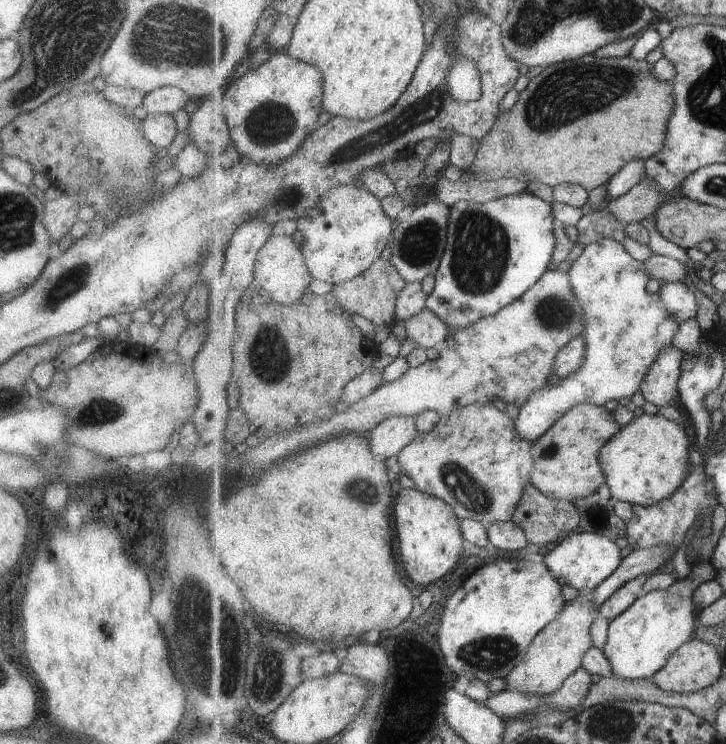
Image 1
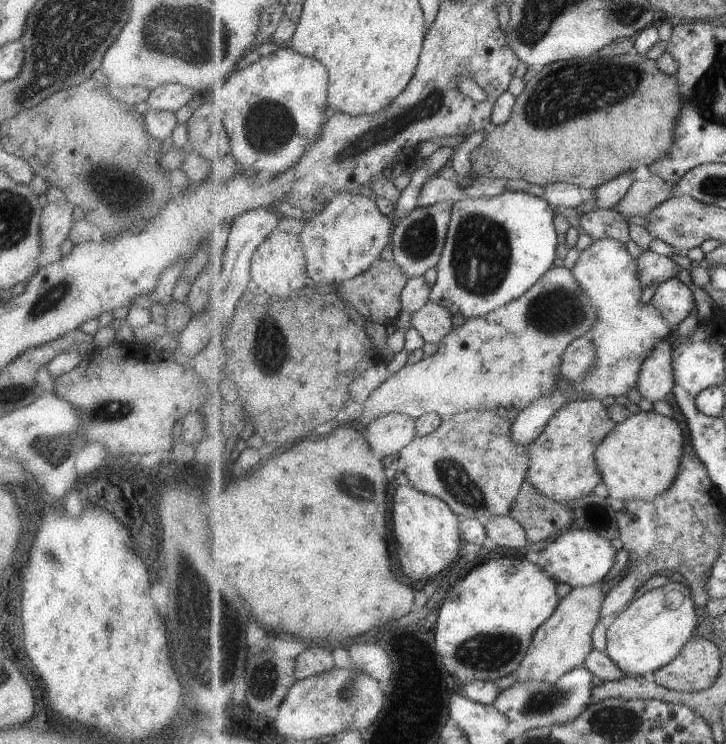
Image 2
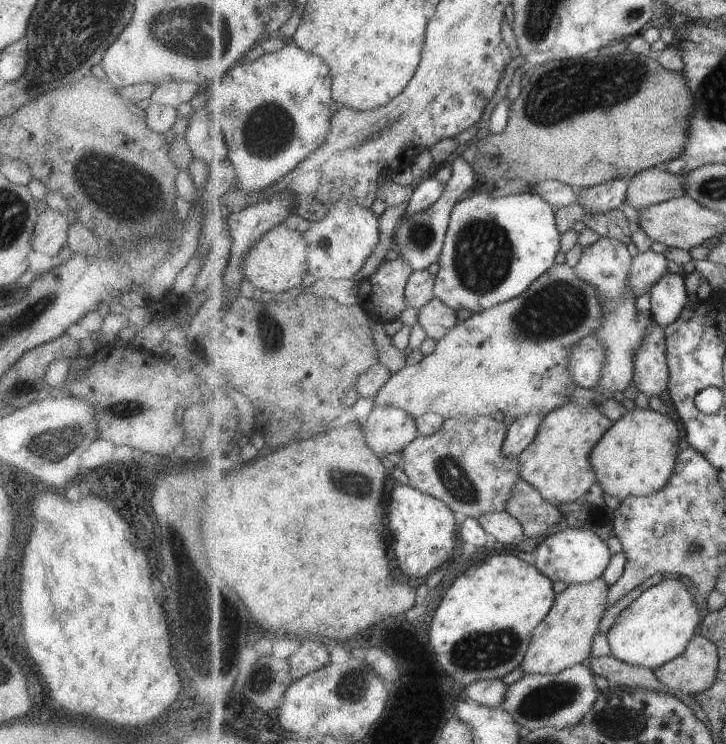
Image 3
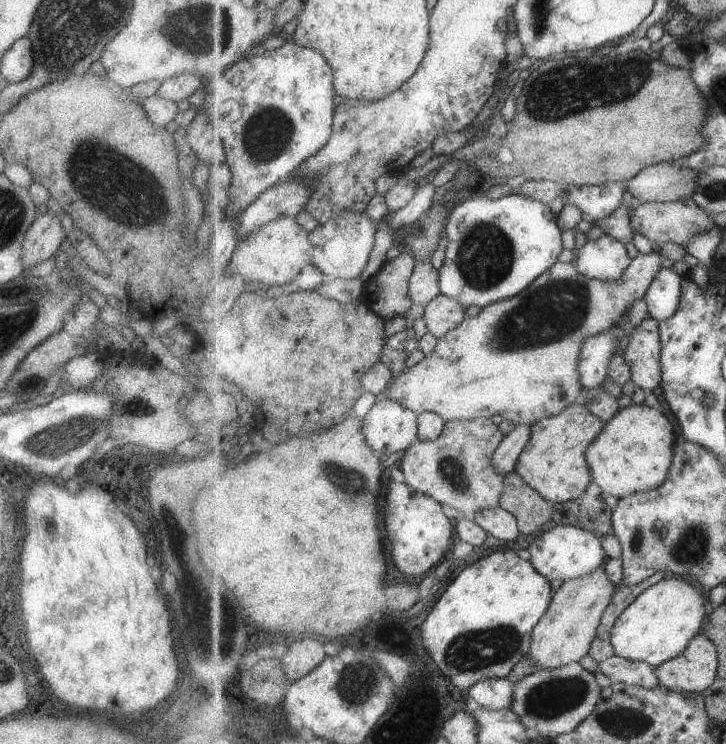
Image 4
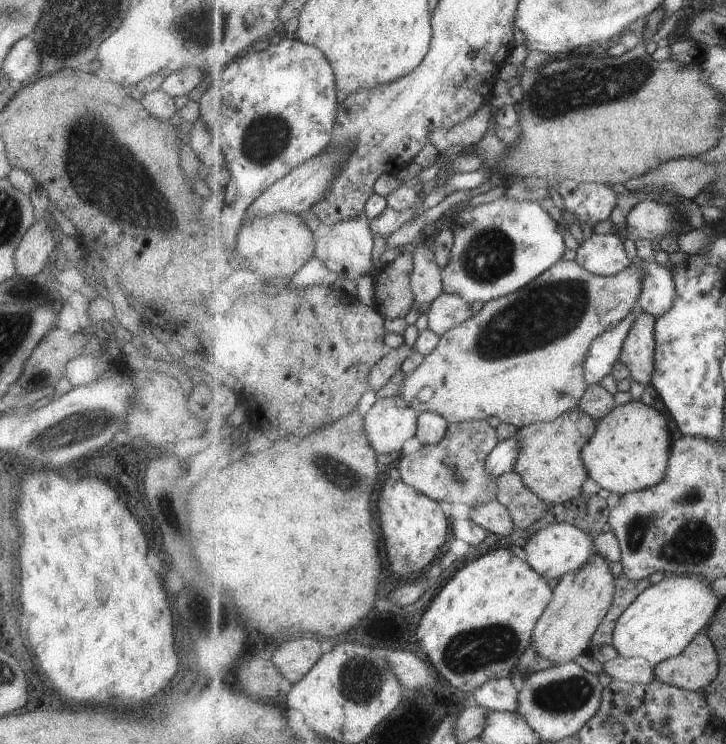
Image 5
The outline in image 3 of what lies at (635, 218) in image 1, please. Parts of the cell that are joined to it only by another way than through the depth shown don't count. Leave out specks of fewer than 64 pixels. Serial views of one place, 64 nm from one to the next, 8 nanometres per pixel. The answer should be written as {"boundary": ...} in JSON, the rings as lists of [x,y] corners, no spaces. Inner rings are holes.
{"boundary":[[[650,167],[630,179],[626,201],[638,212],[687,195],[687,175],[675,176],[663,167]]]}

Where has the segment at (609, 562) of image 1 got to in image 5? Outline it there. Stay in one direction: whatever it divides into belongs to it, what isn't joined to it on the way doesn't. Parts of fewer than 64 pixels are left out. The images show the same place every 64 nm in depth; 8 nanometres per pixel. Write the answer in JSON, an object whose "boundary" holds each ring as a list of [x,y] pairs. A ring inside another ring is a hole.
{"boundary":[[[555,523],[547,528],[531,533],[531,537],[523,547],[526,554],[525,560],[542,574],[546,579],[563,578],[569,572],[581,570],[591,562],[591,558],[598,553],[595,538],[587,531],[581,530],[578,526],[569,523]]]}

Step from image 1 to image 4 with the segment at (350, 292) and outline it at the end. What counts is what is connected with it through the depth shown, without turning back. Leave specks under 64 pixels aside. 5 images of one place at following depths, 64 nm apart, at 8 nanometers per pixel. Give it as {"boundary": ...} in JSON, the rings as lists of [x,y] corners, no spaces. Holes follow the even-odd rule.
{"boundary":[[[401,249],[399,255],[385,261],[378,272],[366,281],[360,300],[385,321],[404,316],[414,304],[409,296],[409,283],[415,265],[415,256]]]}

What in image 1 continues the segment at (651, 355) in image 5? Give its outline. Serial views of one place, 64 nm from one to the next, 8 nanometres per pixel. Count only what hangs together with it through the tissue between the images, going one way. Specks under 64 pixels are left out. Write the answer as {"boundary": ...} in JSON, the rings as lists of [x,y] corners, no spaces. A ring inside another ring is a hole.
{"boundary":[[[665,348],[659,358],[651,364],[647,376],[641,382],[641,389],[646,401],[661,406],[670,405],[678,394],[678,383],[681,378],[685,351]]]}

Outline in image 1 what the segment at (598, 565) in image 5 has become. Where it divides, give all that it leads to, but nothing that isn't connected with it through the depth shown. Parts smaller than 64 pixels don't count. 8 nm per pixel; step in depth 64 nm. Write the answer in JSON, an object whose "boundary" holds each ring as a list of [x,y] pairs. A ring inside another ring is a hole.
{"boundary":[[[579,591],[573,600],[565,604],[559,616],[535,636],[523,662],[506,676],[506,689],[533,694],[533,696],[555,694],[565,684],[565,680],[583,666],[583,656],[593,646],[591,624],[599,618],[599,611],[600,607],[595,606],[593,602],[593,592]]]}

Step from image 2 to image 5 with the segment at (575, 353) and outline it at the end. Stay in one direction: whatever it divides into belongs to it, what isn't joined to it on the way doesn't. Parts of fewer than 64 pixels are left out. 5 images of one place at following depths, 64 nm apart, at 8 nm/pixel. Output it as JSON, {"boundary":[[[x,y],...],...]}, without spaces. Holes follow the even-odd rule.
{"boundary":[[[640,306],[636,307],[615,328],[595,338],[587,352],[587,360],[583,366],[589,385],[599,385],[607,374],[613,374],[615,362],[620,359],[625,338],[629,330],[633,328],[635,320],[639,318],[641,311],[644,310]]]}

